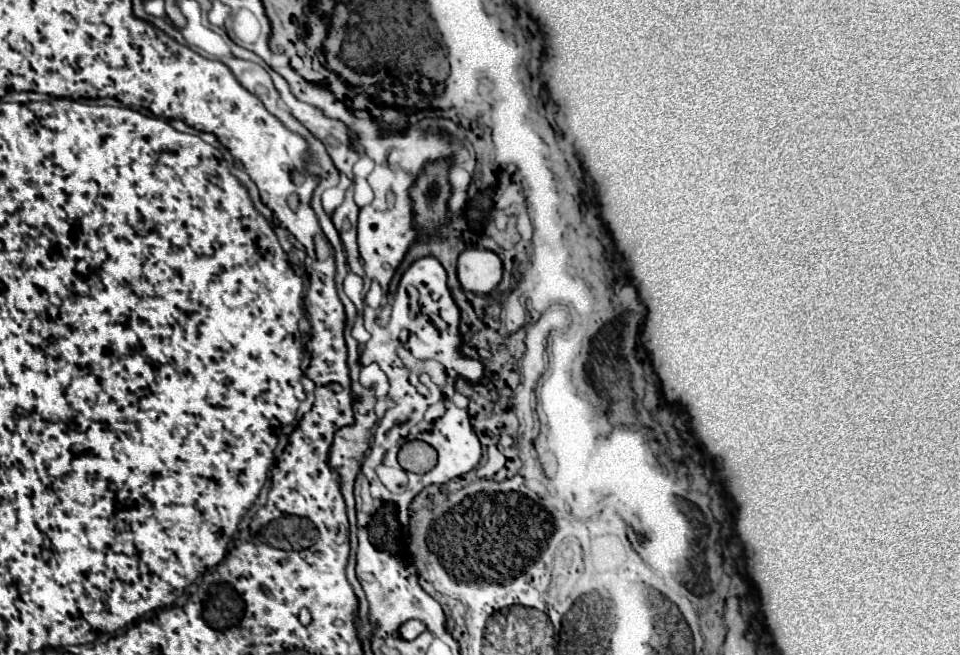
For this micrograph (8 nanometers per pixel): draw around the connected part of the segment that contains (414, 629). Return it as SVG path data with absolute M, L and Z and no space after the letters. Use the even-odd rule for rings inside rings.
M413 619L413 621L403 623L399 633L401 633L403 639L415 639L415 637L417 637L419 633L423 633L423 631L425 631L425 625L423 625L421 621L415 621L415 619Z

